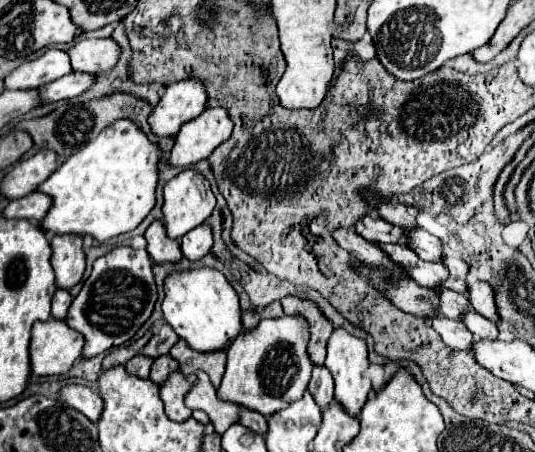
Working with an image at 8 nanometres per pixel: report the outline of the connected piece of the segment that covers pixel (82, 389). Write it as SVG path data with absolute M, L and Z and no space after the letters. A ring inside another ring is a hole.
M68 385L62 389L62 401L66 401L76 411L84 413L92 423L96 423L104 411L104 401L96 391L86 385Z

